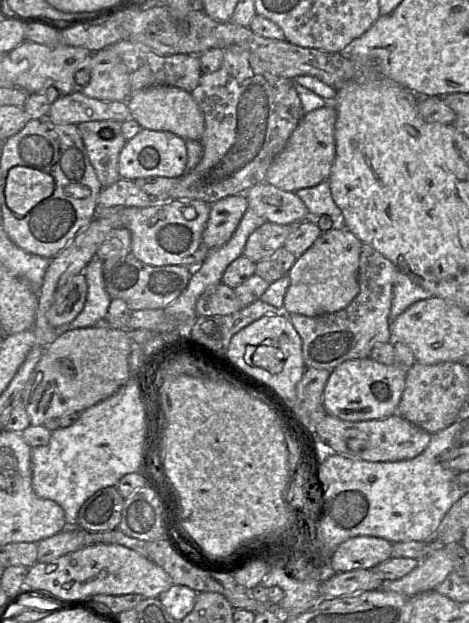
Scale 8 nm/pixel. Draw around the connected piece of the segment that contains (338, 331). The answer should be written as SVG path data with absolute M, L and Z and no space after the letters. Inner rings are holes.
M363 244L360 252L359 293L345 308L319 316L288 314L302 340L303 361L306 367L332 371L349 359L369 357L376 344L392 341L389 315L392 291L399 270L377 250Z

